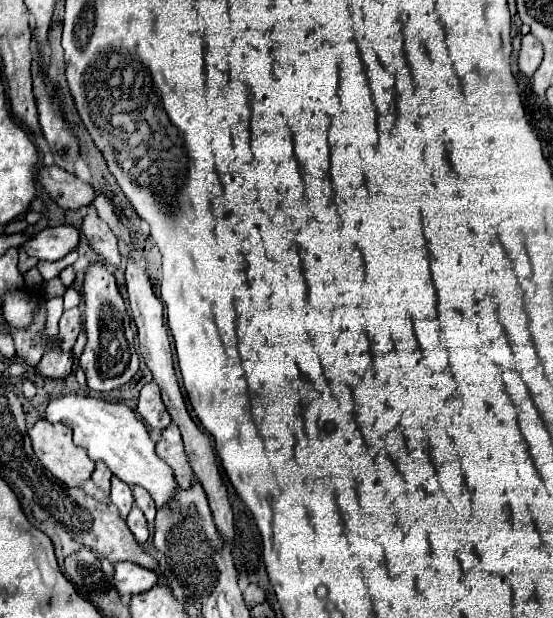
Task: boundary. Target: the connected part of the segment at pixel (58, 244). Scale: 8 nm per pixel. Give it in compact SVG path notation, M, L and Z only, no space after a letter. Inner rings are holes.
M59 225L59 227L47 227L39 231L33 239L29 239L23 245L23 249L31 257L57 261L63 259L77 245L79 245L79 229L75 229L73 225Z

